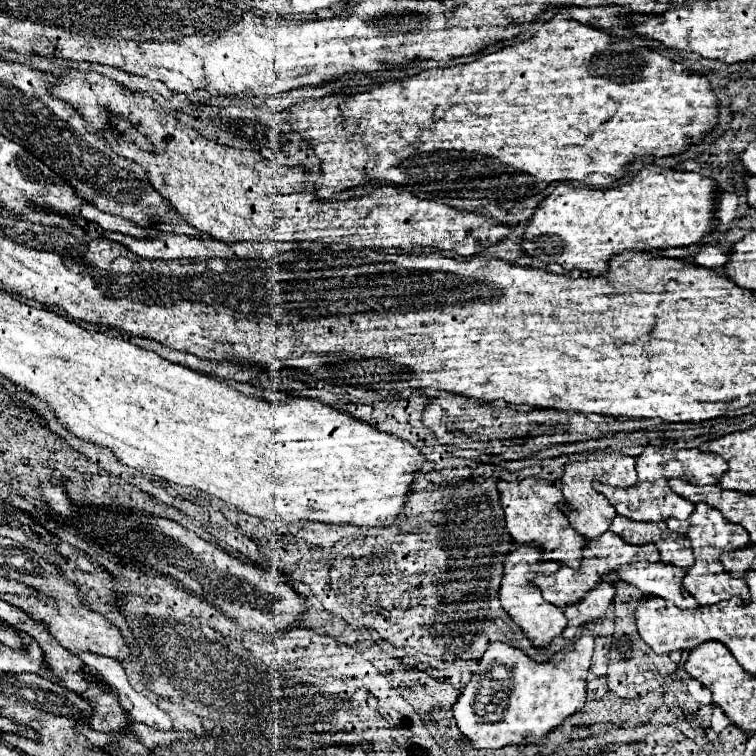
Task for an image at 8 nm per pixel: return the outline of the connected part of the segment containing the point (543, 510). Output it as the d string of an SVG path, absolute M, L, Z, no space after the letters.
M528 476L520 482L516 482L516 480L500 482L498 490L500 490L500 504L502 504L502 510L506 516L506 528L516 542L532 544L532 546L548 552L548 556L542 556L542 560L562 562L572 568L580 566L582 548L586 544L586 538L580 536L570 526L566 514L556 506L558 502L564 500L564 496L556 484L550 484L536 476Z

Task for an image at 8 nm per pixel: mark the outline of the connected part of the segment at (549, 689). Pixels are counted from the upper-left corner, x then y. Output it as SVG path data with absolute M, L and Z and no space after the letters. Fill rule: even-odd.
M586 626L582 628L582 636L572 644L572 650L564 652L560 660L536 662L520 648L504 642L490 644L472 680L454 702L452 712L460 732L474 748L502 748L542 738L584 706L592 646L594 638Z

